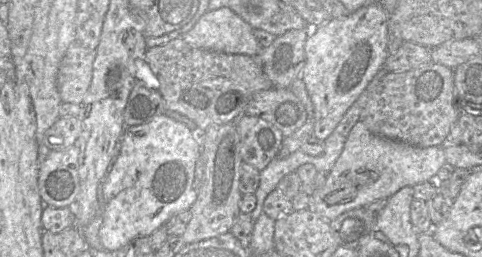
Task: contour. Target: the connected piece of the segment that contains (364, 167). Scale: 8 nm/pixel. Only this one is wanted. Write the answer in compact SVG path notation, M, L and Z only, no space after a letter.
M359 120L352 127L339 158L327 173L324 186L317 196L311 197L308 209L332 221L348 210L388 199L403 187L430 181L445 163L441 146L417 147L375 135Z

